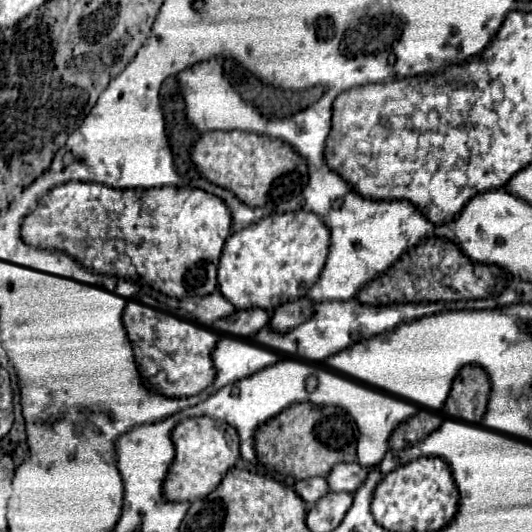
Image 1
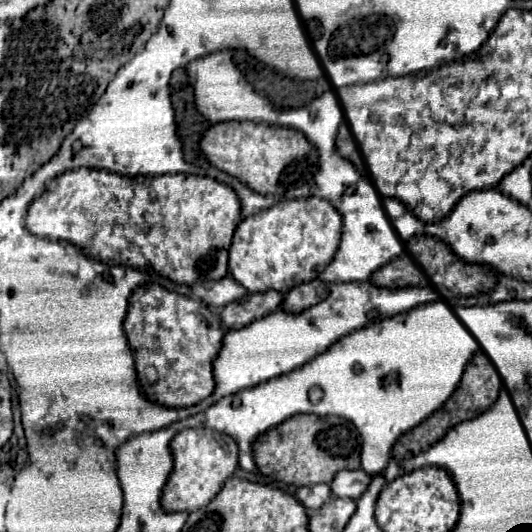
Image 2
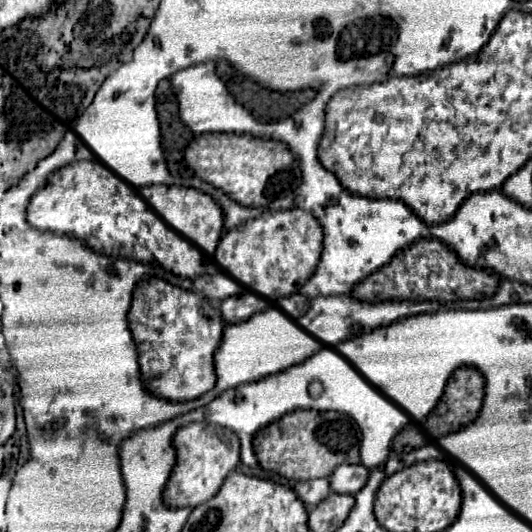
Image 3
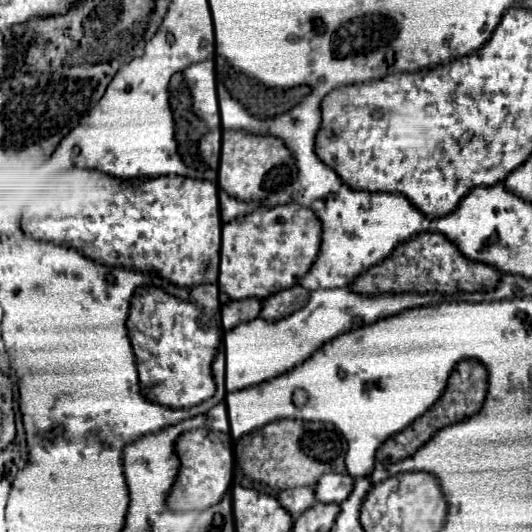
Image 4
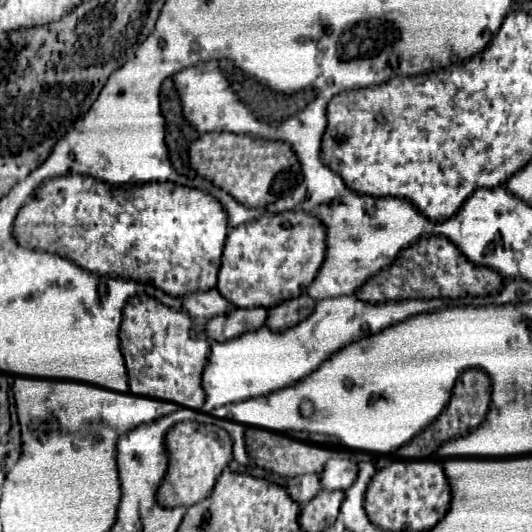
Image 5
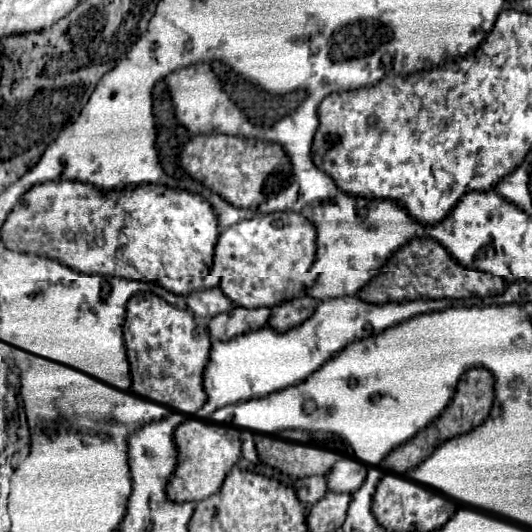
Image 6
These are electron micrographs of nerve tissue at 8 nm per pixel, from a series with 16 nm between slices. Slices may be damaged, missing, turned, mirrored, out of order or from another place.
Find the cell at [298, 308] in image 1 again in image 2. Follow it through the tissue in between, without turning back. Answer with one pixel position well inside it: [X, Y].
[304, 296]

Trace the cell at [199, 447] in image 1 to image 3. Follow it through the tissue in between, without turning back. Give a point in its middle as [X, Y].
[206, 456]

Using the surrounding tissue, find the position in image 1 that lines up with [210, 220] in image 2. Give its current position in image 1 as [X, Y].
[200, 233]

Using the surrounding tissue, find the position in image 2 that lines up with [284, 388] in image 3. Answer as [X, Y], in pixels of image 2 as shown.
[284, 394]

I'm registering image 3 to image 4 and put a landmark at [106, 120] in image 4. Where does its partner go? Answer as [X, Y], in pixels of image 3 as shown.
[93, 129]

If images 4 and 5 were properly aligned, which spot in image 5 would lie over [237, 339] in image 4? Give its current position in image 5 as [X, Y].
[244, 348]

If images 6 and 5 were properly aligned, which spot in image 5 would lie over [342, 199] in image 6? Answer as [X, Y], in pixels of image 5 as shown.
[350, 198]

